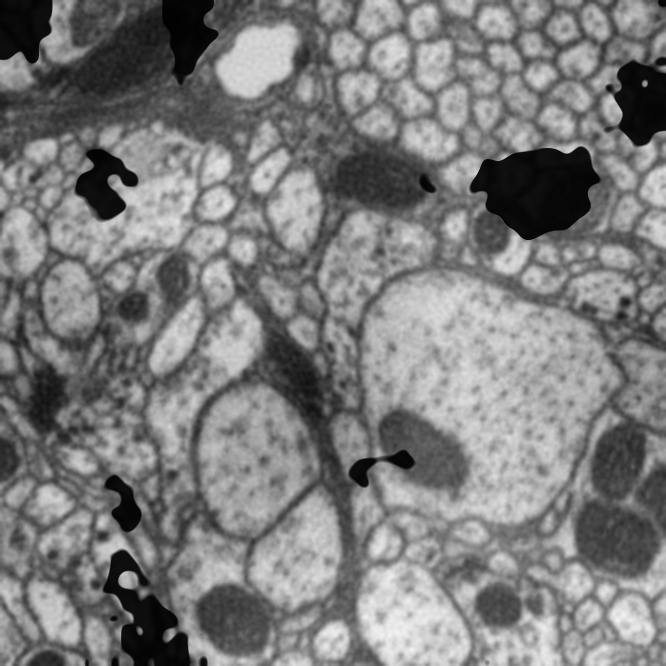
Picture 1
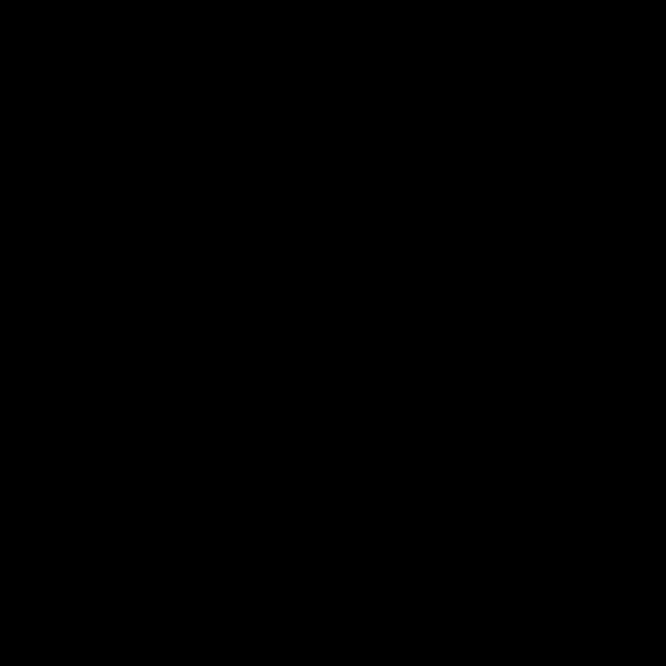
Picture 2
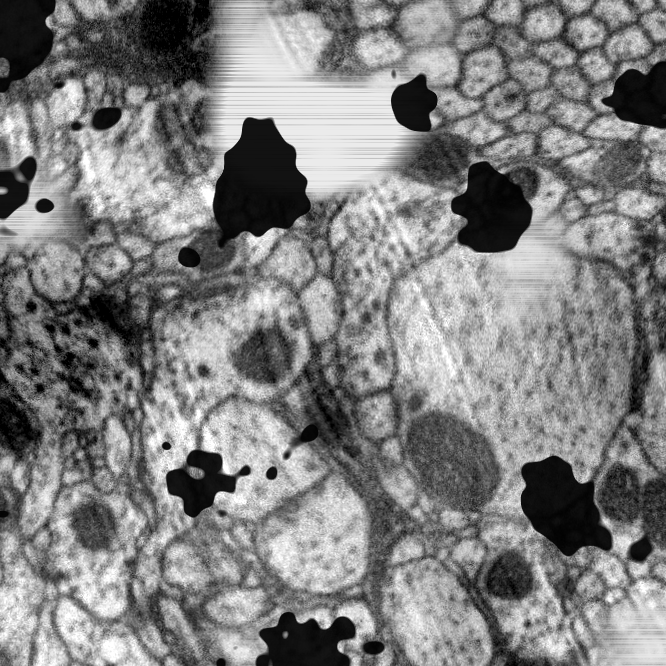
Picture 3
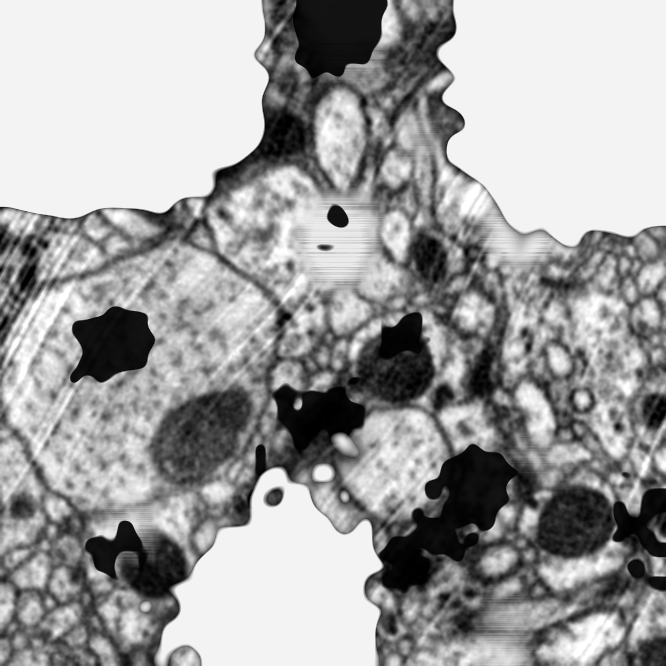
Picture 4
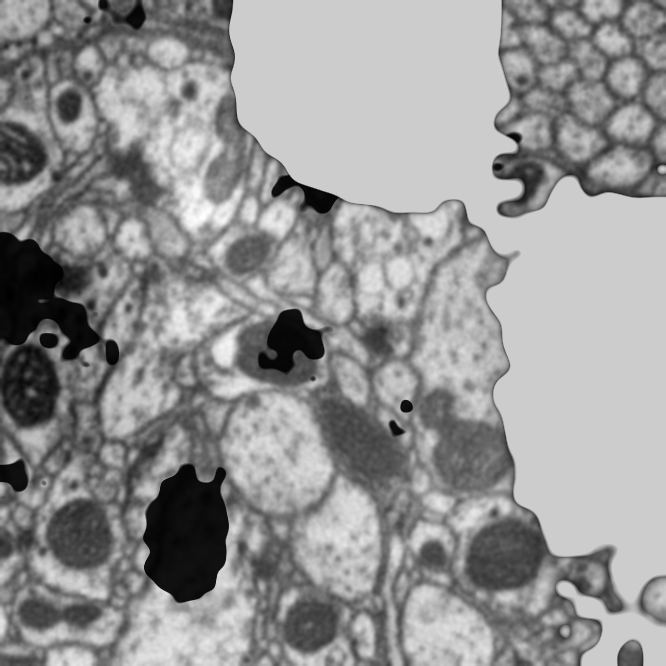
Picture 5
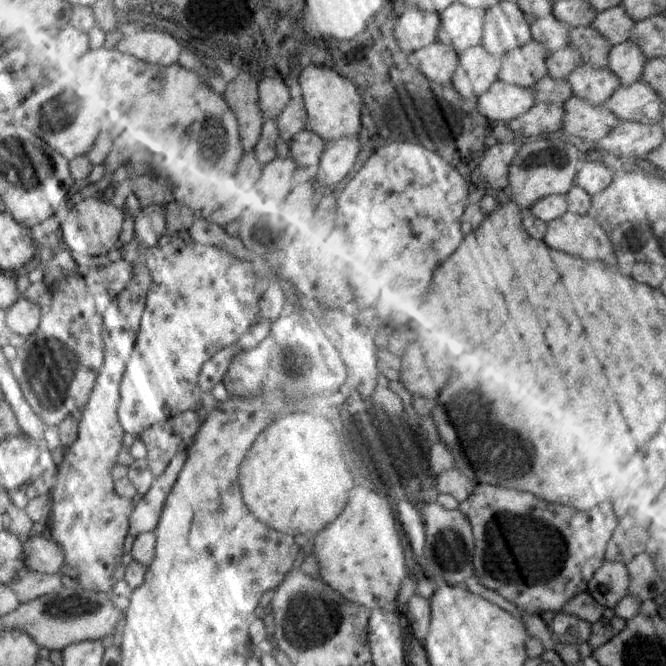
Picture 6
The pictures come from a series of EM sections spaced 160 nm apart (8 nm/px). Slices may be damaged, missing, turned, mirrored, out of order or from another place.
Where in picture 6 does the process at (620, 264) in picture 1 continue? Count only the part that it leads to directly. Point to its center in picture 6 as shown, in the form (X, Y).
(634, 197)

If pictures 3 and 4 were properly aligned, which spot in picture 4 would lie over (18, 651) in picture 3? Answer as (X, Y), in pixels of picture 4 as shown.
(661, 653)

